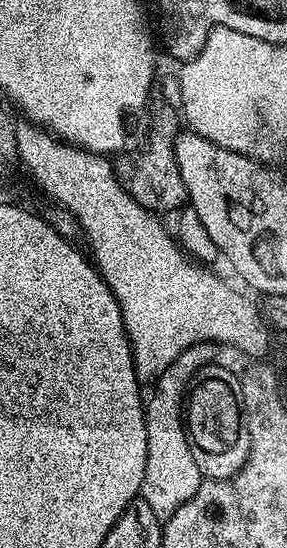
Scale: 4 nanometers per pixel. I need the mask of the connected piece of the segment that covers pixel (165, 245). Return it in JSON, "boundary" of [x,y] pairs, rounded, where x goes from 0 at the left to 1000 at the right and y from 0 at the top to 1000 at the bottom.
{"boundary":[[[73,224],[59,228],[59,286],[115,321],[118,334],[185,365],[174,369],[247,385],[275,407],[293,438],[310,438],[317,474],[415,553],[463,642],[463,668],[481,684],[523,681],[523,690],[561,688],[568,677],[582,677],[582,670],[596,670],[596,662],[610,662],[610,655],[652,641],[652,633],[697,622],[774,622],[854,644],[909,644],[934,633],[937,608],[923,602],[906,568],[833,529],[808,527],[777,507],[753,505],[739,489],[666,473],[610,438],[606,427],[575,420],[561,405],[571,401],[530,381],[498,380],[439,349],[425,325],[408,325],[376,285],[310,279],[111,224]]]}

